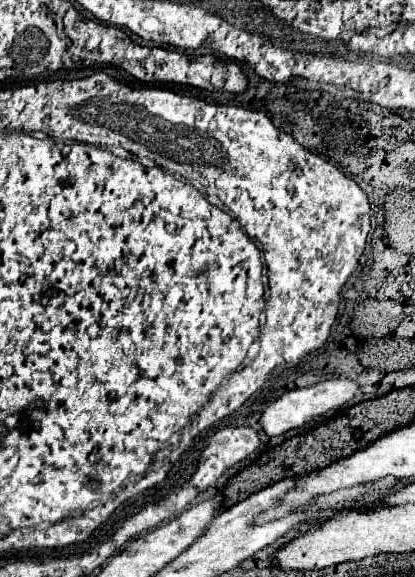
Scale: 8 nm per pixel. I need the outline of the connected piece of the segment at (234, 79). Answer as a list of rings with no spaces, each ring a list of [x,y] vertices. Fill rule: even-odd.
[[[228,61],[228,75],[226,75],[226,91],[240,93],[248,87],[248,77],[240,71],[240,67],[234,61]]]

